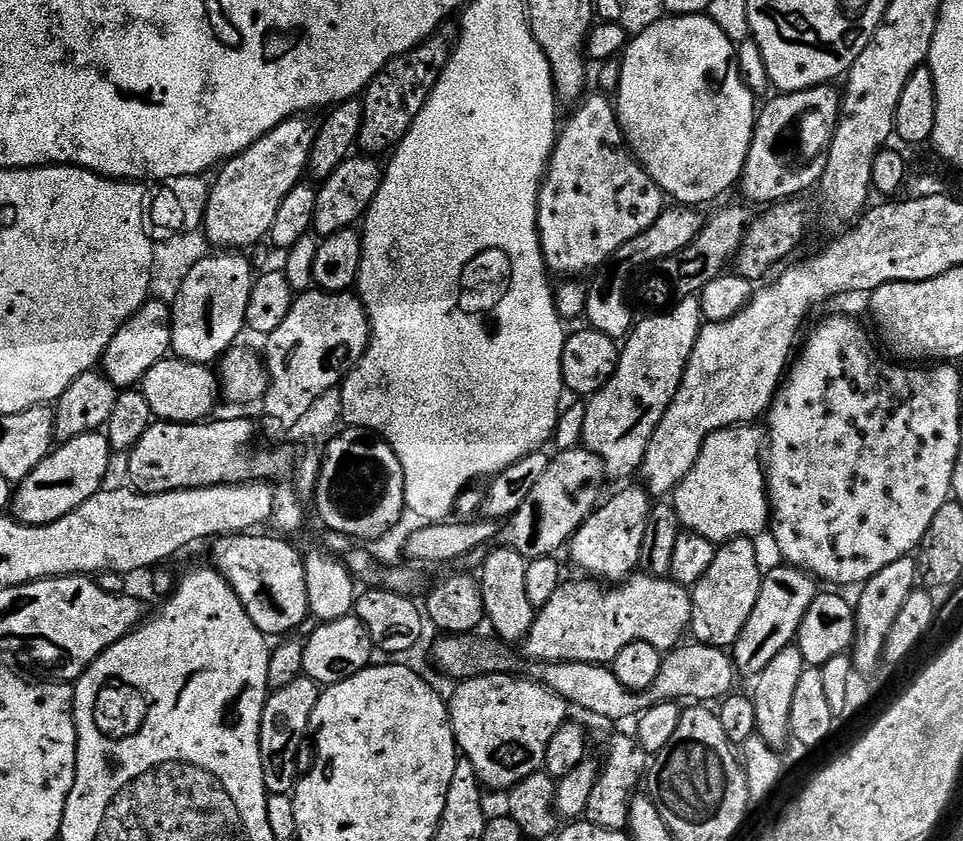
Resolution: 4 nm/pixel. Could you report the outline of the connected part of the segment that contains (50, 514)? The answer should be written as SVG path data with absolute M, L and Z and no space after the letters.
M87 432L73 440L65 440L38 465L26 479L19 481L10 501L10 512L22 524L53 524L66 514L78 510L95 492L101 491L108 468L114 464L114 453L108 438L100 432Z

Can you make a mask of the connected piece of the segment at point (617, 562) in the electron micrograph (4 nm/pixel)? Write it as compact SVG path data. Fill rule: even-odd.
M643 486L624 488L606 500L572 537L572 560L584 571L581 573L589 577L599 578L604 582L623 582L641 567L642 538L646 538L646 526L654 500Z

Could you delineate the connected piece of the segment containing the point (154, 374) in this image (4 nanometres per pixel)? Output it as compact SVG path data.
M169 358L150 366L138 388L150 404L150 410L157 421L169 420L172 424L199 424L207 421L216 408L216 399L222 393L218 376L207 364L195 364L185 360Z

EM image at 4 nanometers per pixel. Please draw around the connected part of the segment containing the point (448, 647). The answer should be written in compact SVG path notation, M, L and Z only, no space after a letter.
M445 635L435 641L433 645L433 659L440 662L439 669L454 680L472 679L474 676L488 675L490 673L510 673L512 675L525 675L530 680L536 680L545 684L550 690L557 692L569 705L581 708L584 712L593 712L604 720L628 720L639 717L641 712L652 708L656 704L667 704L669 702L719 702L733 691L732 688L738 681L736 662L723 648L711 648L708 644L699 642L681 643L672 649L661 659L658 678L645 692L632 692L612 672L611 667L602 664L591 664L590 662L562 662L561 660L522 660L516 653L512 652L509 645L494 641L488 644L486 641L476 638L477 635Z

